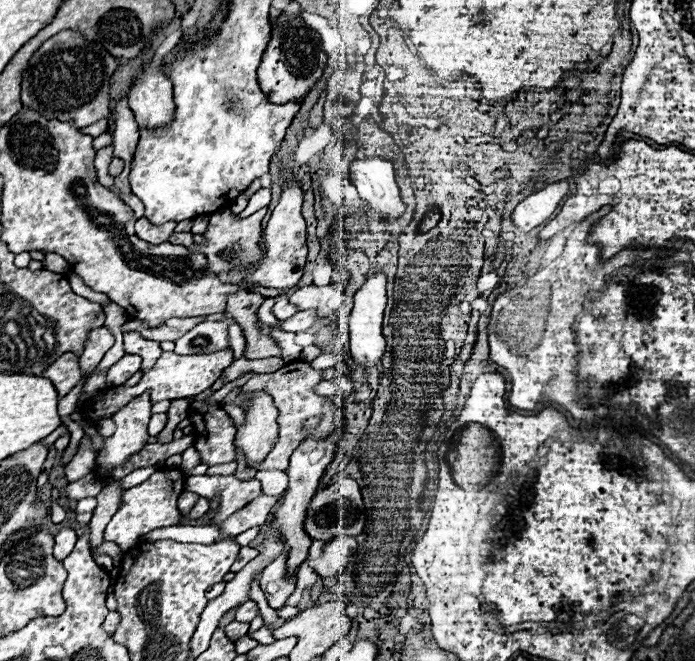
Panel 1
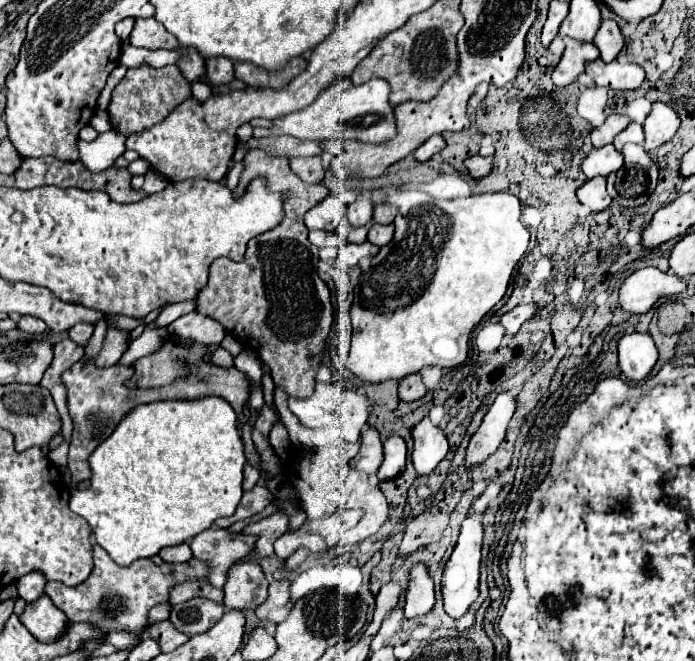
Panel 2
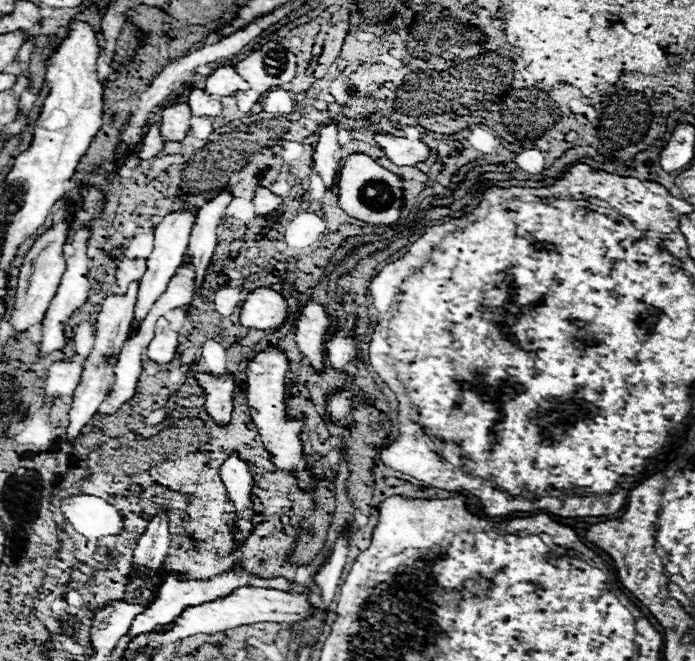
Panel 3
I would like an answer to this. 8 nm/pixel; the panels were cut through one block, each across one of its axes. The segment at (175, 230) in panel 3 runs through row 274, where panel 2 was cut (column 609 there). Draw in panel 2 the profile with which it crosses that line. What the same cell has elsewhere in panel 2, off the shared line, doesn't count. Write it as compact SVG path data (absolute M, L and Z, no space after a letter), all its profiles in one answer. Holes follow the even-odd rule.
M606 144L588 154L588 158L582 162L582 170L586 178L608 176L610 172L616 172L618 168L622 168L622 164L624 164L622 154L614 148L614 144Z

